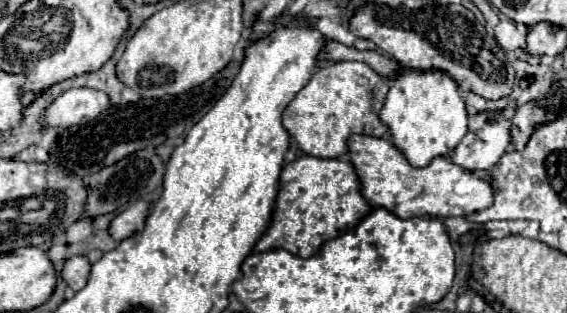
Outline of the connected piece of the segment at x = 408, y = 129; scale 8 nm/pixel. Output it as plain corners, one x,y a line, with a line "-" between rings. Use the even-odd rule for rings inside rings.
401,72
379,112
381,122
389,128
389,140
401,150
411,166
425,168
433,158
449,156
467,134
465,102
455,80
441,72

